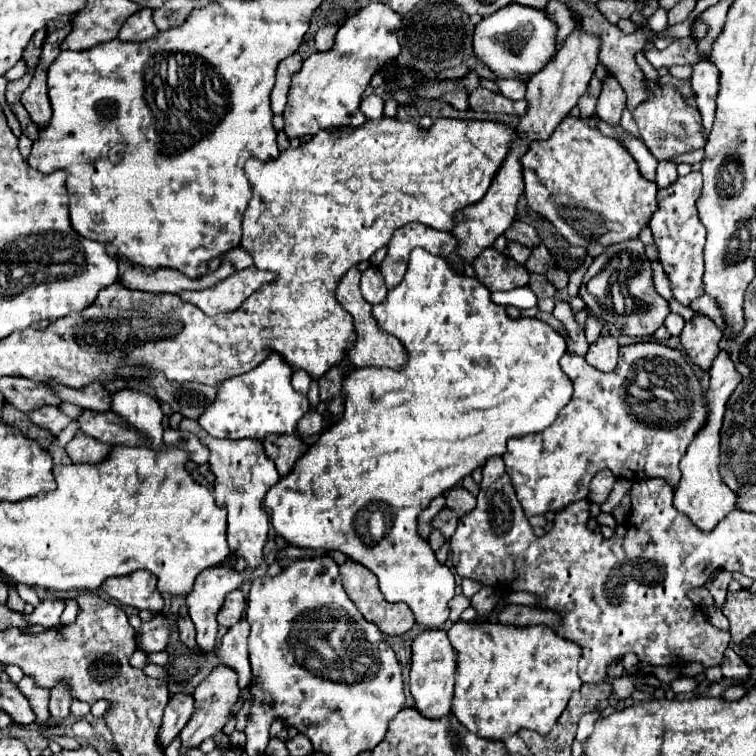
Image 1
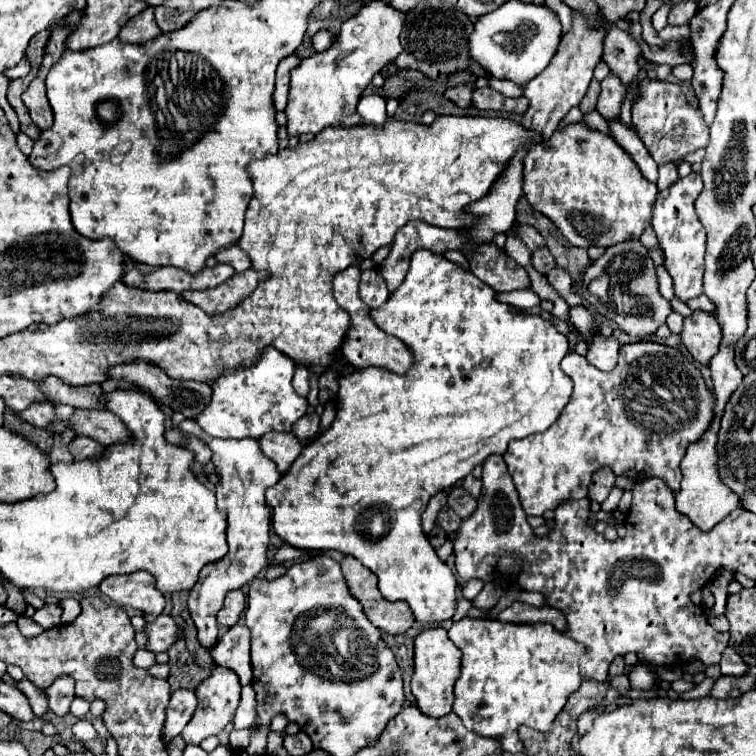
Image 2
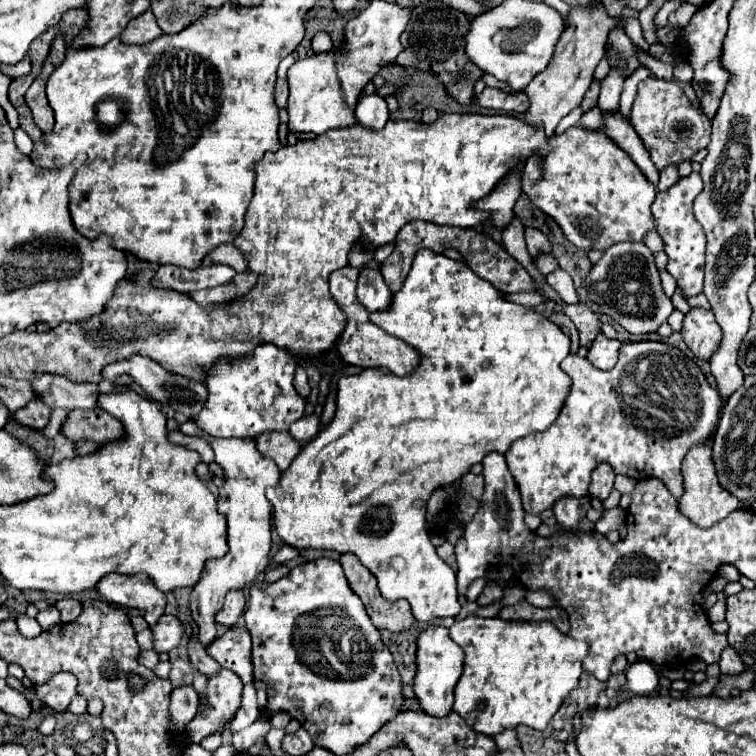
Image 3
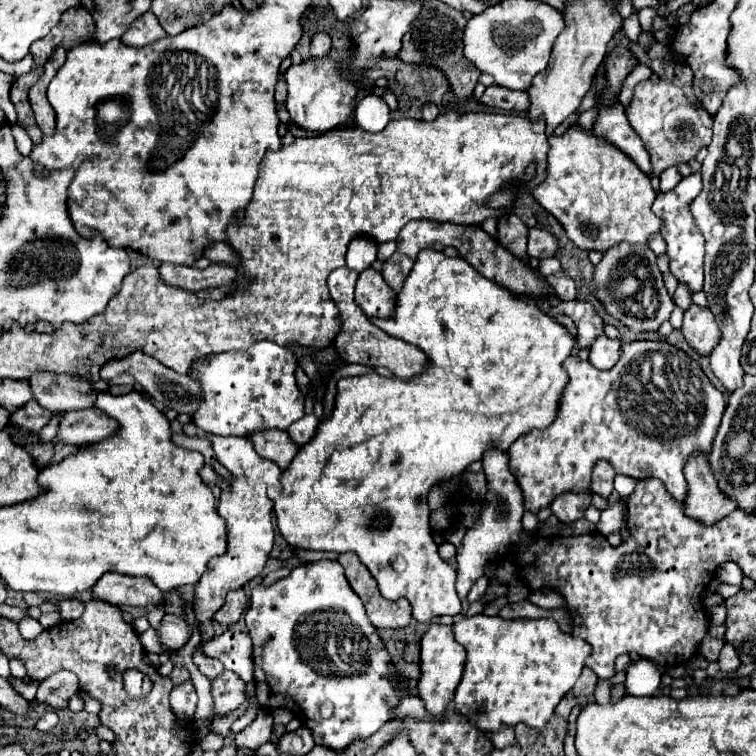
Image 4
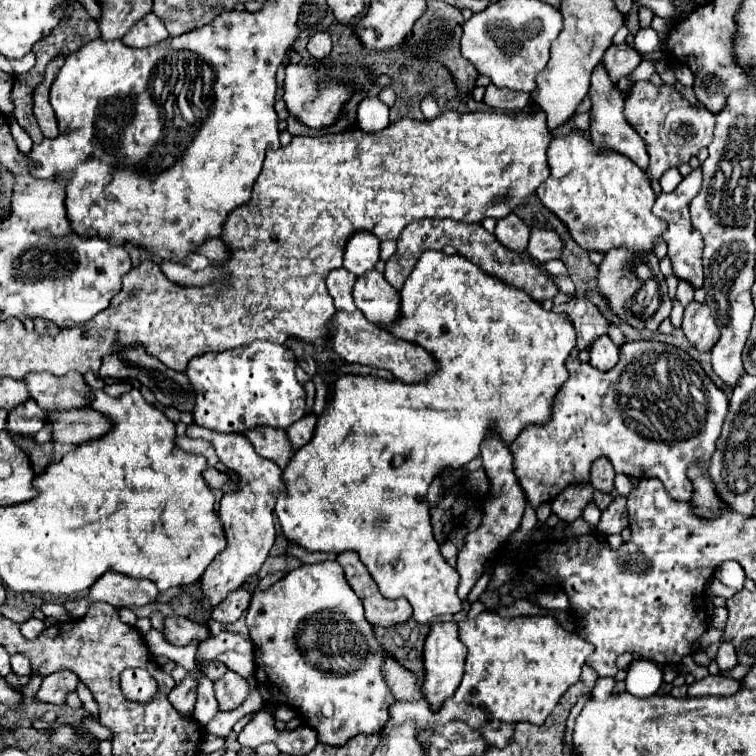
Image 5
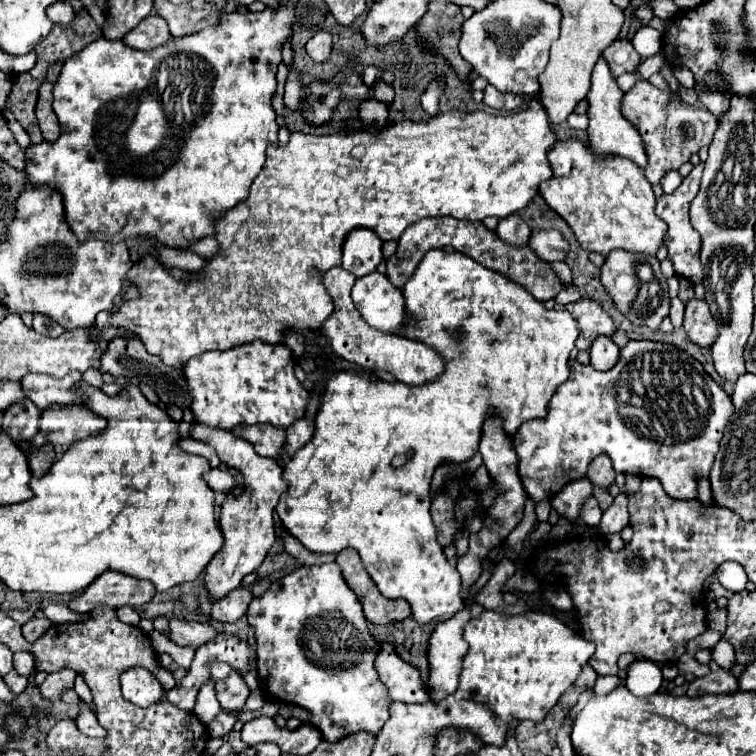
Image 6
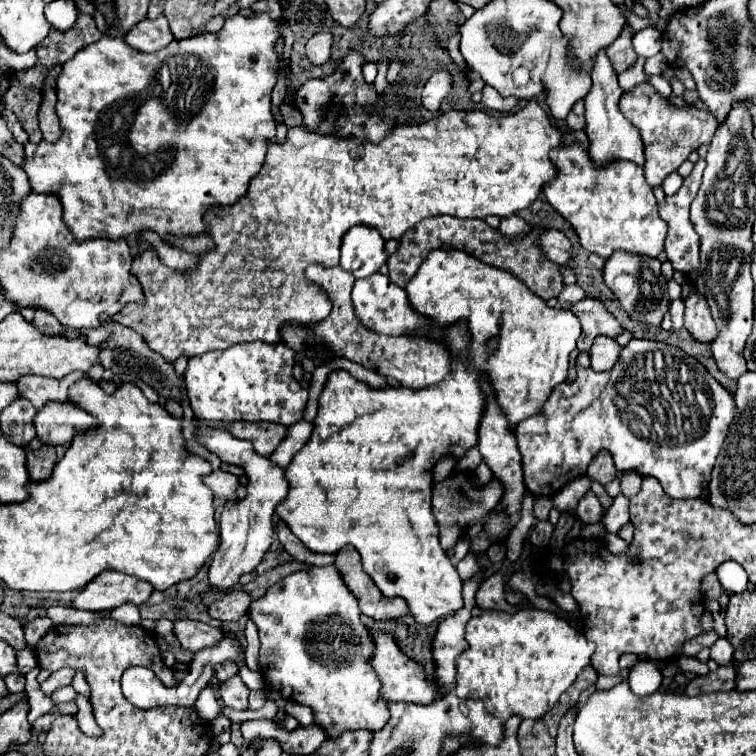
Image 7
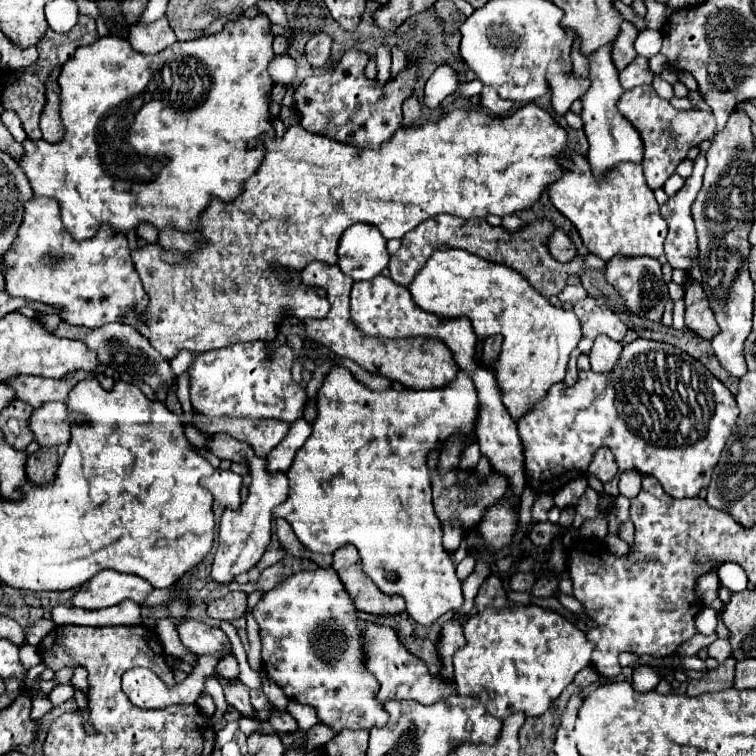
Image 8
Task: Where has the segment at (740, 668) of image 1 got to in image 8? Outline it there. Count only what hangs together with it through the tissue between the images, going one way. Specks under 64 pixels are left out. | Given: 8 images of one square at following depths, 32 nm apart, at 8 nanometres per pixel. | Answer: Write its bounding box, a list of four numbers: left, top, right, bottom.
[708,638,732,664]

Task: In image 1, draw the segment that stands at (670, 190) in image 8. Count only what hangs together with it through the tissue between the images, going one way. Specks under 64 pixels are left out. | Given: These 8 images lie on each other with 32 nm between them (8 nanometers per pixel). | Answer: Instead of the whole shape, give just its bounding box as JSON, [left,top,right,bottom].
[656,162,678,188]

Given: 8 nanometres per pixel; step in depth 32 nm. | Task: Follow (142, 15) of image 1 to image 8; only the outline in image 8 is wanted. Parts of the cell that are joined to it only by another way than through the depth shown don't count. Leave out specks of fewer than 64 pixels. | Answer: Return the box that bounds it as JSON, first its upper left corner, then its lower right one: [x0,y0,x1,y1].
[126,18,176,54]

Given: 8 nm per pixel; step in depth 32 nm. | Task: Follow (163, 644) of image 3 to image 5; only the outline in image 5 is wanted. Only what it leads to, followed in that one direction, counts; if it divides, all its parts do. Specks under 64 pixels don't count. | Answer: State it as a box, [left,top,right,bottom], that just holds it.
[162,616,210,646]

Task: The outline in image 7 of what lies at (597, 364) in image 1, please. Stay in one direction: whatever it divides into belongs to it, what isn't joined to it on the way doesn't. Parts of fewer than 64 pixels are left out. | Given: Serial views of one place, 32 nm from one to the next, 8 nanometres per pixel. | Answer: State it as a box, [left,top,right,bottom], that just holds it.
[590,336,620,372]

